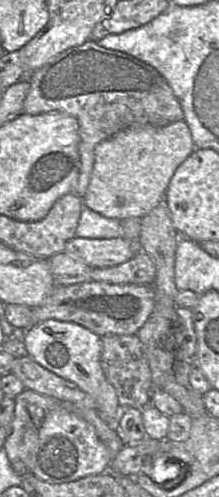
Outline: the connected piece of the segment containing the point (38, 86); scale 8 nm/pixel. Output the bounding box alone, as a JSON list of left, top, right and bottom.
[22,39,184,198]

